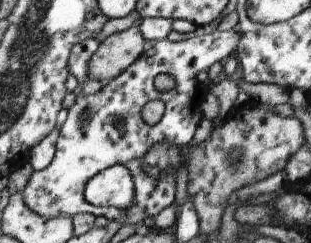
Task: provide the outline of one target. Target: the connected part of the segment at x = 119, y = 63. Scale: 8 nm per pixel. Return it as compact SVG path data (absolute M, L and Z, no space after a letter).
M137 25L114 33L99 43L87 62L88 79L97 79L103 84L120 76L145 49L145 39Z

